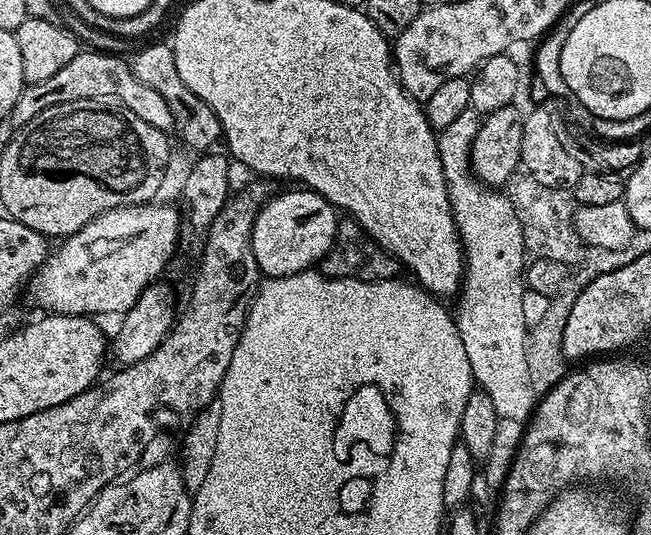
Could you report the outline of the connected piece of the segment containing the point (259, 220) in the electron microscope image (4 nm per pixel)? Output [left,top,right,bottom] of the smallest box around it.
[252,190,338,277]

